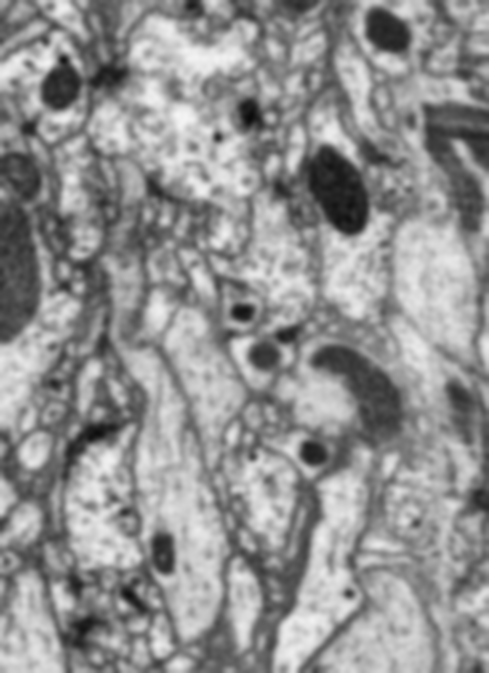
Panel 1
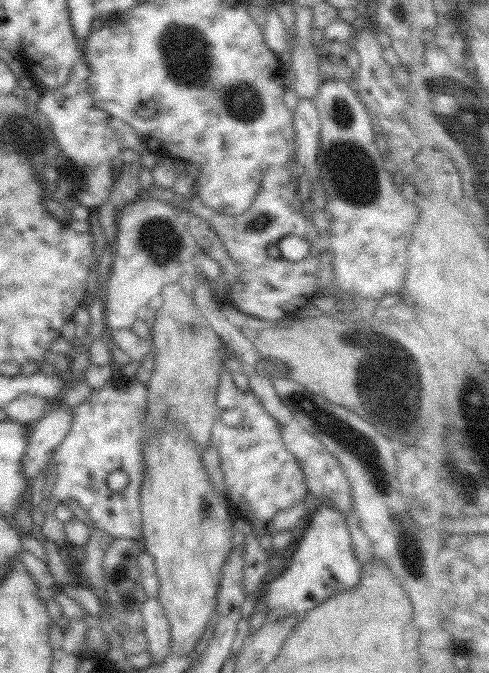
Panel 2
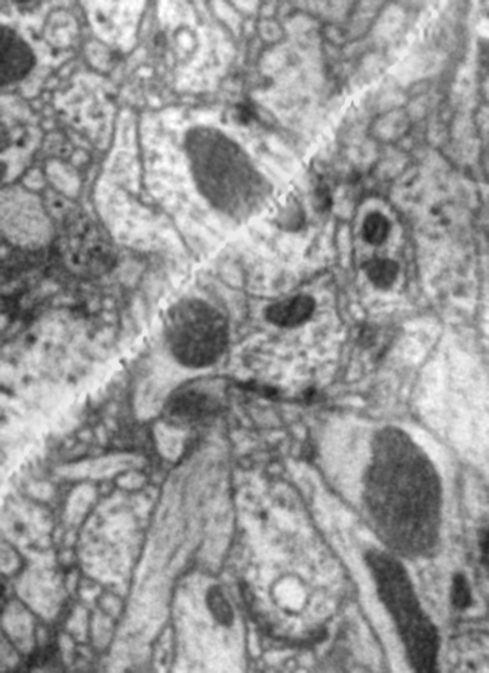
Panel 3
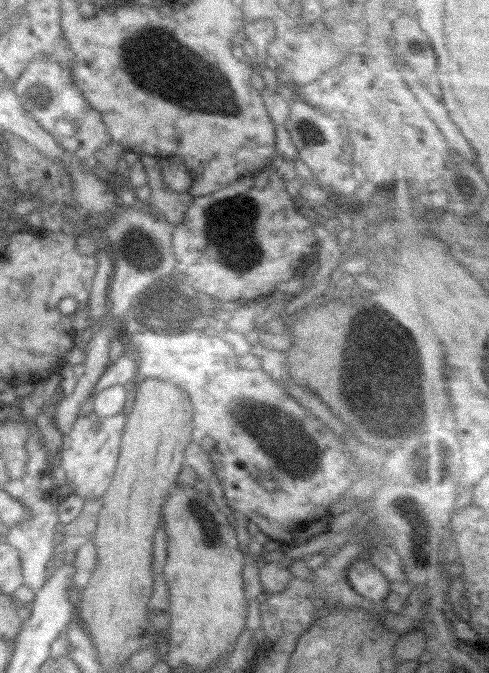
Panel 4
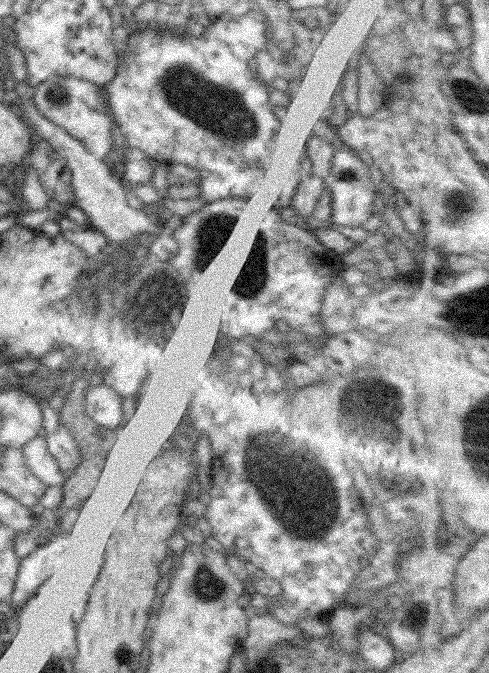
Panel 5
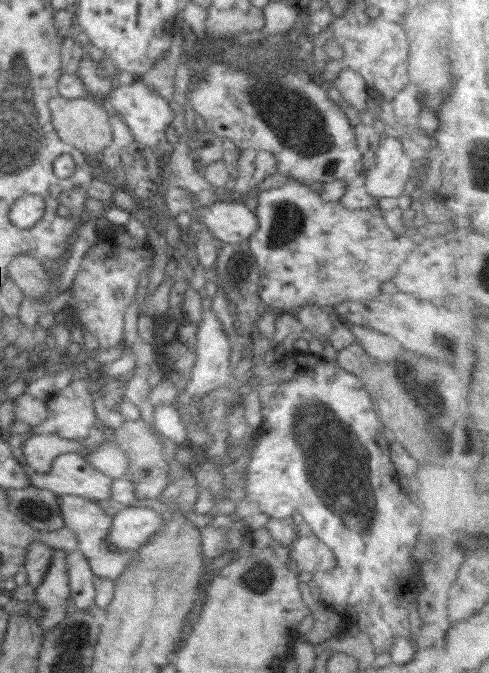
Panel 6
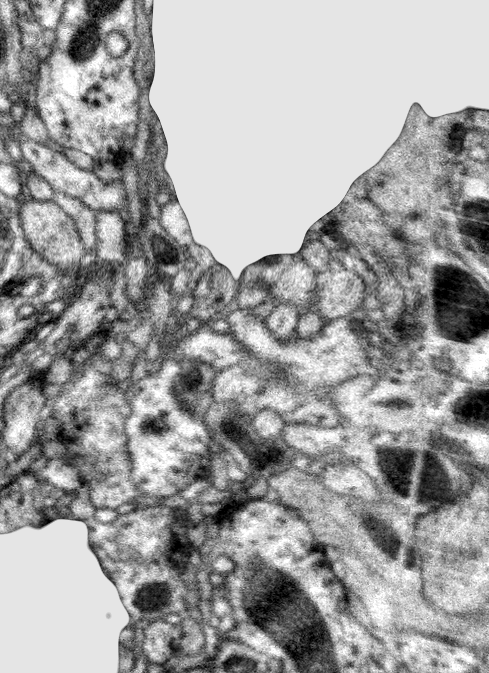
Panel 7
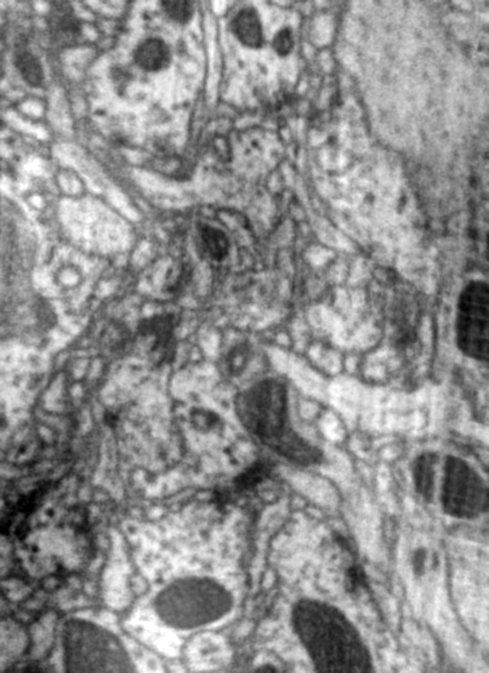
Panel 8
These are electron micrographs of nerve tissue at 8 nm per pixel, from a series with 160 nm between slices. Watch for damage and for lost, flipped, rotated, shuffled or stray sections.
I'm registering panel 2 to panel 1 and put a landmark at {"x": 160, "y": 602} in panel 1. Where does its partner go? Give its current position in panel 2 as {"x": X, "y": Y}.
{"x": 150, "y": 572}

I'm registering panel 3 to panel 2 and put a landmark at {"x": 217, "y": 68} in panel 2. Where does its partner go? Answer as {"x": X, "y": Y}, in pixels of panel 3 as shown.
{"x": 242, "y": 180}

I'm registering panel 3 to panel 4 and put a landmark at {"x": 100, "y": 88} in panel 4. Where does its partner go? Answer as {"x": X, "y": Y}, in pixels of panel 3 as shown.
{"x": 172, "y": 191}

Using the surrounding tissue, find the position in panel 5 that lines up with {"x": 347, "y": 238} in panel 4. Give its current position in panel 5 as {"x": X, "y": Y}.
{"x": 350, "y": 284}

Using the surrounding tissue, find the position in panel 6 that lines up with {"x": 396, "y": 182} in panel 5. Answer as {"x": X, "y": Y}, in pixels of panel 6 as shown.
{"x": 430, "y": 150}

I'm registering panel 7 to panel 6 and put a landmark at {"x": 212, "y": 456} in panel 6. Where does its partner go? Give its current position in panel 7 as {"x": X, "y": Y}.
{"x": 145, "y": 556}

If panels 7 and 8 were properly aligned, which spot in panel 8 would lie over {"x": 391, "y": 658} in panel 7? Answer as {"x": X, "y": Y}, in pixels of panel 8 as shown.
{"x": 419, "y": 661}

